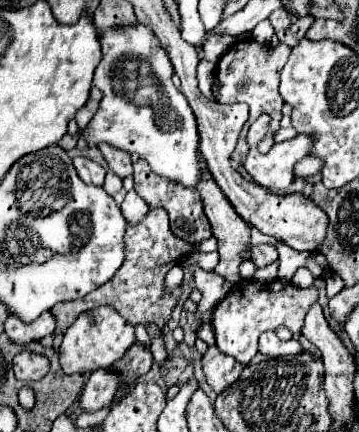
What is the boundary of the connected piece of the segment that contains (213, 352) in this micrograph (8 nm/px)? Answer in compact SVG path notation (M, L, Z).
M208 347L202 357L202 371L214 393L226 391L240 377L242 369L244 367L234 357L220 353L216 347Z

